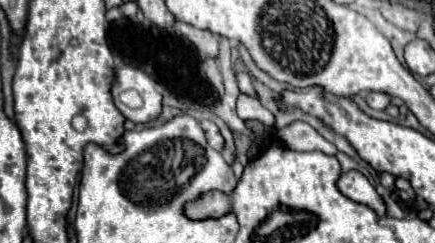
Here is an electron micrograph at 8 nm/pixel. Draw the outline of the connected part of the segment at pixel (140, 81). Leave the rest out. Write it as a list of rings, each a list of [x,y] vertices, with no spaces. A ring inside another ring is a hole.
[[[123,65],[115,75],[111,93],[125,119],[133,123],[155,121],[163,109],[163,95],[159,93],[157,83],[133,65]]]

